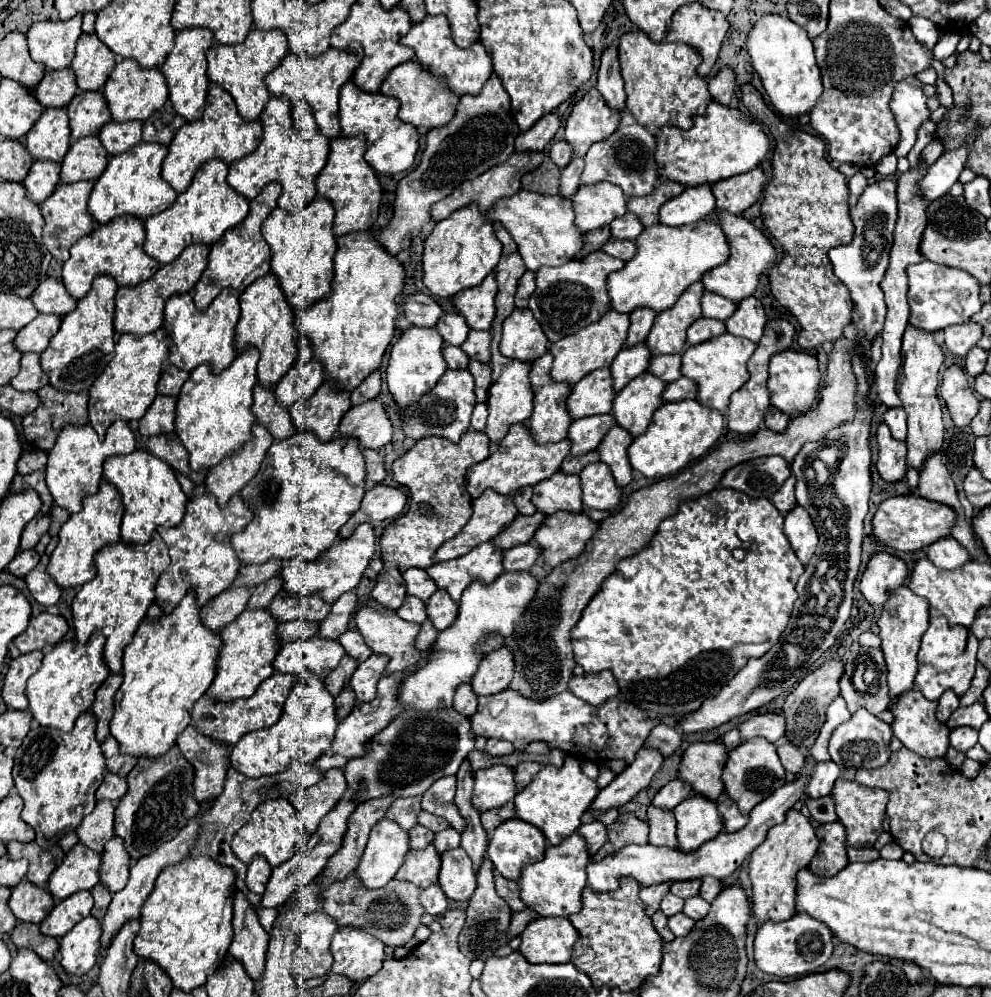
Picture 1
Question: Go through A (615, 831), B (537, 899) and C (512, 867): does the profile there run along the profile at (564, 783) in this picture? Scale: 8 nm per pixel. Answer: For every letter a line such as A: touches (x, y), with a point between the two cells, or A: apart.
A: apart
B: touches (567, 836)
C: touches (535, 826)

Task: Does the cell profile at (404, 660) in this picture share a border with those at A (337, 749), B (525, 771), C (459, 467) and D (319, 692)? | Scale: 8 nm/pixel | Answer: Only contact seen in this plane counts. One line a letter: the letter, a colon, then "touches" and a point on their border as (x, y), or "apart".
A: touches (396, 672)
B: apart
C: touches (383, 605)
D: apart

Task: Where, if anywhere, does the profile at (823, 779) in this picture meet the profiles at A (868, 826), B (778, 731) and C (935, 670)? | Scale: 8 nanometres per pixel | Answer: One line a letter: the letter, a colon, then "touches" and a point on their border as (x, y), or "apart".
A: touches (834, 784)
B: apart
C: apart

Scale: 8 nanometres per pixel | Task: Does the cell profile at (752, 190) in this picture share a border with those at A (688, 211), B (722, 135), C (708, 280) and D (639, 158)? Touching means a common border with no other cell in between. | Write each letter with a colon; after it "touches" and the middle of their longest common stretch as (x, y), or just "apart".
A: touches (714, 197)
B: touches (735, 174)
C: touches (728, 211)
D: apart

